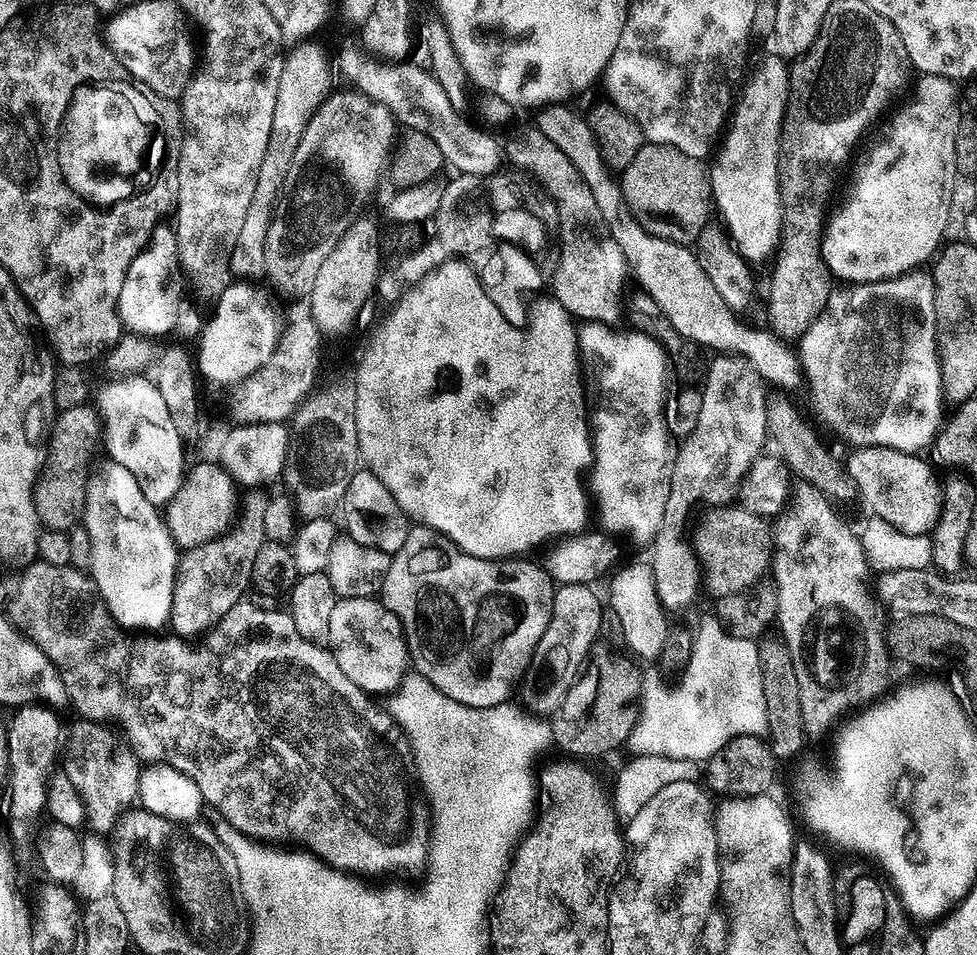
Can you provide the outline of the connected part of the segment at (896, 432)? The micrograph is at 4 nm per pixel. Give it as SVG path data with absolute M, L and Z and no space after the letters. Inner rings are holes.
M917 270L915 272L910 272L906 276L898 276L895 280L888 280L878 284L872 285L857 285L851 288L844 288L842 292L836 292L836 290L829 291L828 301L826 306L823 308L819 314L816 315L816 321L814 321L810 327L808 327L807 332L799 337L798 343L800 343L800 348L798 347L798 355L800 357L800 367L802 369L803 379L806 381L806 388L812 391L812 404L816 407L816 412L837 432L838 435L842 436L844 439L849 440L852 446L859 446L861 448L893 448L899 452L911 452L913 454L923 453L923 448L926 449L933 443L936 439L937 433L942 427L942 417L940 418L940 403L945 403L946 397L944 394L944 383L940 380L940 349L936 347L936 311L934 310L934 286L932 285L931 275L925 274L923 276L923 271Z

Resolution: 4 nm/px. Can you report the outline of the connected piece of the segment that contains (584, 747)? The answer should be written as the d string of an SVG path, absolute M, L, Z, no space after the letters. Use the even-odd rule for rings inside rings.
M604 648L596 656L596 665L589 672L582 673L576 681L575 679L571 681L568 691L564 693L555 709L556 717L550 720L550 736L554 744L564 751L561 753L574 758L588 758L584 756L604 756L615 748L623 749L627 745L630 734L640 718L644 690L642 668L639 668L641 665L635 659L627 659L612 668L612 652Z

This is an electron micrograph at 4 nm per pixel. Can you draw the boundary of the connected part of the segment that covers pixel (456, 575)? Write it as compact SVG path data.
M423 526L409 527L406 542L402 542L402 550L398 550L392 556L392 565L384 579L382 602L400 619L400 624L404 628L404 638L408 642L408 654L415 671L425 676L438 690L442 690L442 694L454 698L454 702L462 702L471 708L493 708L505 703L511 697L508 695L511 694L512 687L515 684L517 687L521 683L535 647L538 646L539 639L542 638L543 631L550 622L554 591L553 581L543 567L540 569L532 564L522 563L524 562L518 558L509 558L501 562L474 558L460 549L453 540L447 540L443 532L435 532L433 528Z

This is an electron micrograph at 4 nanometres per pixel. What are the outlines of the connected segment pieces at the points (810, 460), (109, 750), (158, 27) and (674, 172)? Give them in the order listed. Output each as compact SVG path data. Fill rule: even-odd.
M774 394L769 397L766 408L766 426L768 427L767 439L776 443L775 451L780 459L784 461L791 475L797 481L814 486L819 492L823 492L829 500L839 502L839 500L857 499L856 488L852 485L845 465L840 464L832 457L832 452L816 437L816 432L808 428L803 416L796 410L795 406L787 400L787 395Z
M92 726L84 736L84 741L76 748L76 756L68 760L66 775L80 795L90 805L90 824L100 834L113 831L114 825L125 812L129 811L128 799L133 799L137 791L142 761L119 735L115 736L108 726Z
M187 15L180 24L116 24L112 17L104 28L105 43L128 66L136 80L150 86L160 97L172 102L183 97L194 75L194 44L188 34ZM194 68L194 69L193 69Z
M646 142L618 179L626 206L650 234L692 246L709 227L708 215L714 212L710 172L701 161L690 158L690 154L674 150L674 146Z

